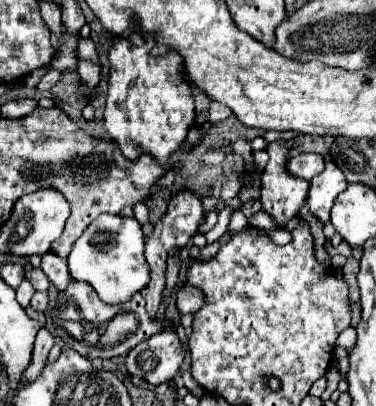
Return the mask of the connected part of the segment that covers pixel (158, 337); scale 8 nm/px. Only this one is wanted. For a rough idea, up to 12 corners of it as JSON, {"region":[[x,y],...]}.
{"region":[[161,332],[127,354],[131,376],[171,382],[183,362],[175,332]]}

